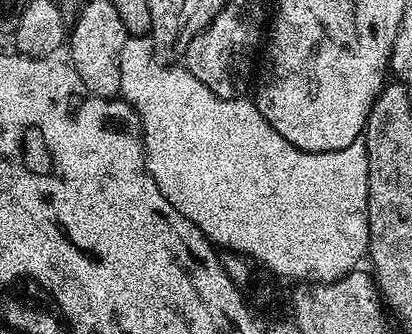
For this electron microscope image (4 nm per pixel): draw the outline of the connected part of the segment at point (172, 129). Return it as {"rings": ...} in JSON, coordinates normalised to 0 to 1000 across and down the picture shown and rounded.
{"rings":[[[340,102],[303,117],[291,153],[289,284],[320,314],[340,362],[359,515],[383,569],[434,620],[451,656],[473,659],[488,692],[507,695],[524,719],[563,719],[573,671],[631,671],[631,659],[680,647],[680,635],[728,635],[728,647],[777,647],[777,659],[825,647],[835,695],[845,695],[845,671],[864,695],[864,754],[874,754],[874,731],[896,731],[893,470],[876,422],[825,452],[748,455],[714,440],[638,353],[609,296],[522,287],[454,204],[379,180],[369,141],[371,123]]]}

